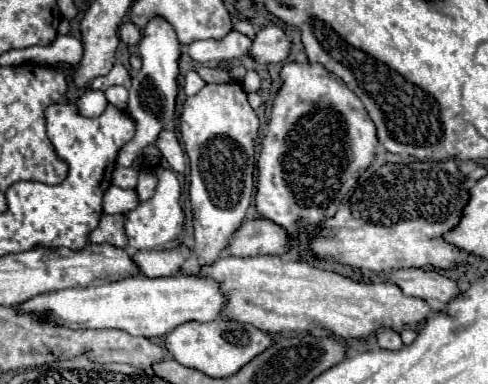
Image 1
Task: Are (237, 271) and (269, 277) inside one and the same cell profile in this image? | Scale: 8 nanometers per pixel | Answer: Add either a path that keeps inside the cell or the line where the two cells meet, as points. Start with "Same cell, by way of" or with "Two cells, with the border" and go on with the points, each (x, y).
Same cell, by way of (253, 275)

